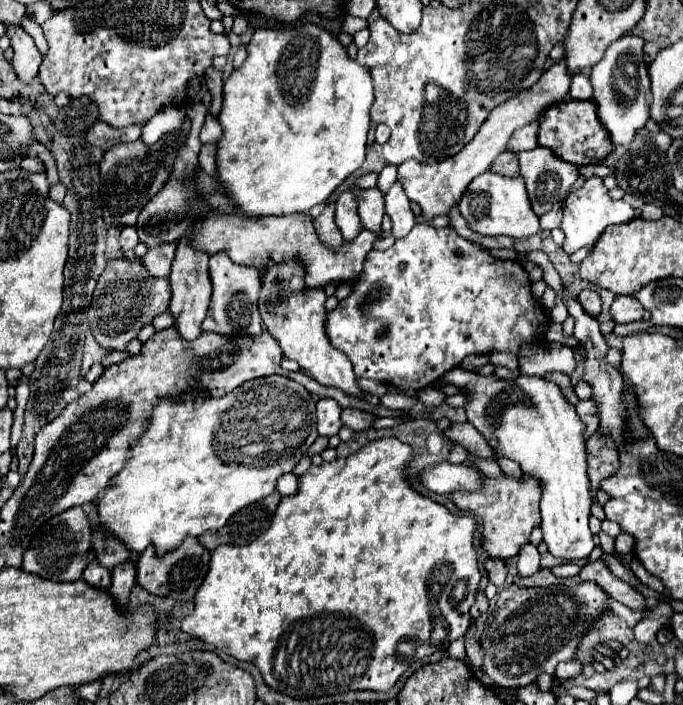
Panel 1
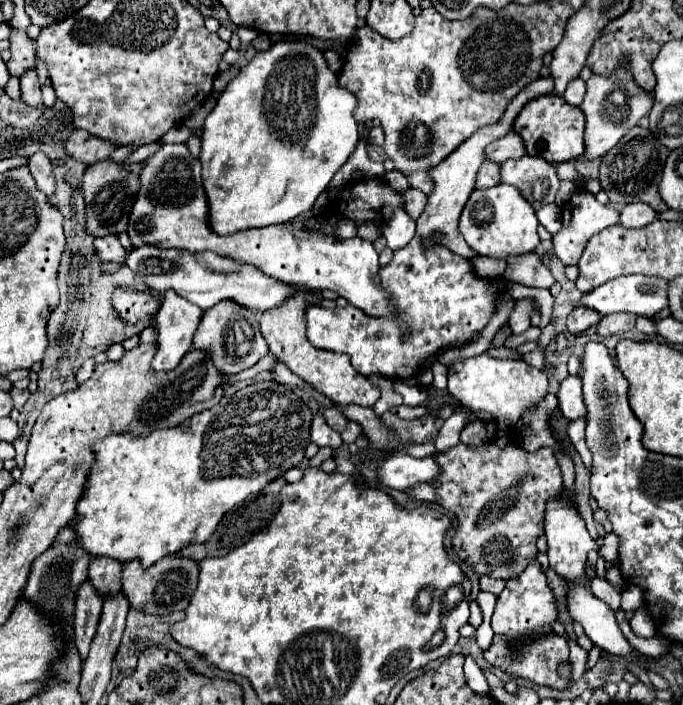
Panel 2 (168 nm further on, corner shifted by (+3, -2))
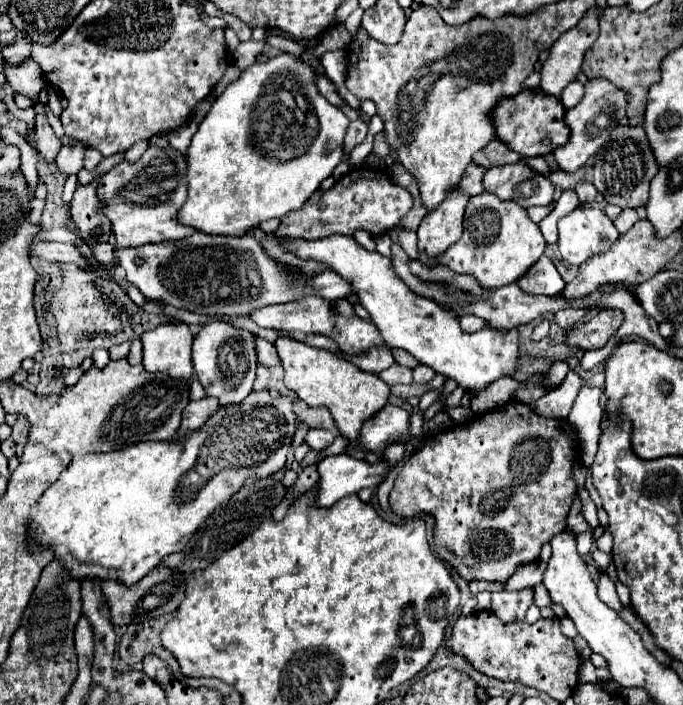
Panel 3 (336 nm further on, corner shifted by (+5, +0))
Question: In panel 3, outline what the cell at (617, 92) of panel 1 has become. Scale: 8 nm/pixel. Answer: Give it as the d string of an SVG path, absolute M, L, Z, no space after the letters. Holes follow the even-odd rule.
M590 78L580 104L566 112L566 124L570 128L570 142L564 144L564 148L554 150L556 164L566 172L574 172L582 168L586 160L594 156L606 144L606 140L610 138L610 132L620 124L620 120L626 118L626 104L628 104L626 92L610 84L608 80Z

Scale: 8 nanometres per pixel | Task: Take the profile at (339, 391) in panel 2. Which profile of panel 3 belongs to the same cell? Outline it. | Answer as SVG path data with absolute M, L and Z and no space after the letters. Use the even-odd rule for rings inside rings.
M276 330L274 346L278 350L278 356L286 372L284 384L292 392L296 392L296 396L304 400L308 406L326 406L332 412L336 428L348 440L356 440L362 422L372 418L388 402L390 386L380 376L360 370L356 364L344 360L336 352L308 346L304 342L294 340L288 332L278 332L278 330Z

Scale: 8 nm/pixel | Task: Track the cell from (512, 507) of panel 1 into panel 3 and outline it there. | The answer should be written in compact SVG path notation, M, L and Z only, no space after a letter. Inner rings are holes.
M508 402L500 410L476 416L468 424L424 438L422 450L402 466L390 492L390 508L404 518L430 512L436 518L434 548L464 580L506 582L518 566L538 560L542 544L566 528L566 516L576 494L572 462L578 456L578 436L566 420L538 416L528 404Z

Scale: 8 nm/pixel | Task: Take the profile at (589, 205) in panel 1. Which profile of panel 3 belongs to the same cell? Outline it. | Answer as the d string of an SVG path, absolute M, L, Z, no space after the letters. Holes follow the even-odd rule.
M578 206L558 220L560 256L576 266L598 252L606 252L618 236L612 220L600 208Z

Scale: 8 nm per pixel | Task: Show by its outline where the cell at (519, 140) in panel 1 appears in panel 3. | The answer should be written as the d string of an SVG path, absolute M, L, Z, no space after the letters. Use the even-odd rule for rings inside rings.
M494 138L486 144L486 148L476 152L472 160L484 168L492 168L492 166L502 166L502 164L514 164L520 160L520 156L514 150L510 150L502 140Z

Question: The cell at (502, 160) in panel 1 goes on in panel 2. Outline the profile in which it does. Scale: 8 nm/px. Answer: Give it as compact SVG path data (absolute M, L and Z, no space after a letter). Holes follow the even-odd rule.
M482 162L478 174L476 174L476 188L492 188L500 184L500 164L494 162Z

